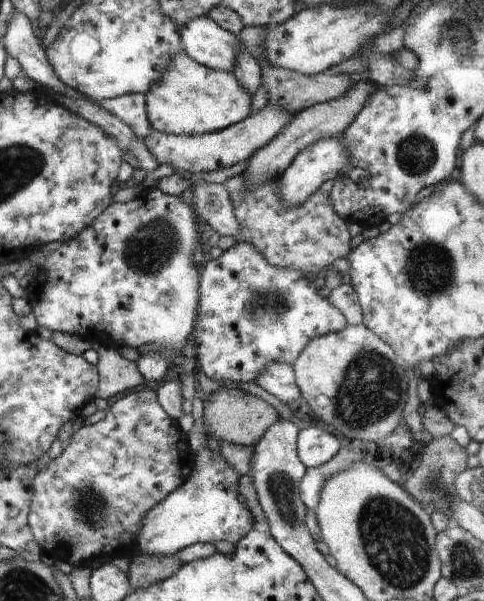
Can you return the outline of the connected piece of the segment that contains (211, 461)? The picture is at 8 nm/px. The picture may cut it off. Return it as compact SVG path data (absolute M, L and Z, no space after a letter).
M200 449L196 453L196 473L186 485L175 489L172 497L164 501L164 505L155 505L152 513L148 513L148 521L144 521L144 533L140 533L140 545L138 553L152 555L152 557L172 557L188 546L206 542L215 544L218 541L230 541L237 544L251 531L254 525L253 515L238 493L238 481L243 472L232 469L222 455L216 455L210 449Z

